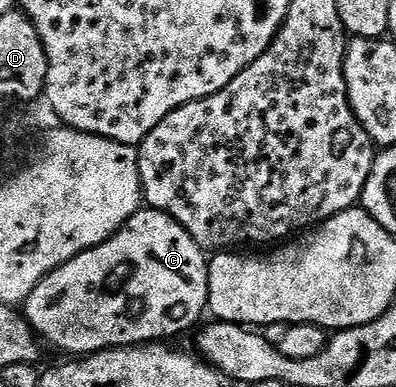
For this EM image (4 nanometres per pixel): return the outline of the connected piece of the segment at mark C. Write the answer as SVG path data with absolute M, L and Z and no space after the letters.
M140 208L112 238L46 274L27 298L25 317L44 343L52 342L57 349L68 350L71 356L171 340L167 338L185 333L190 326L198 327L199 317L208 309L208 265L208 255L180 222L160 210Z

